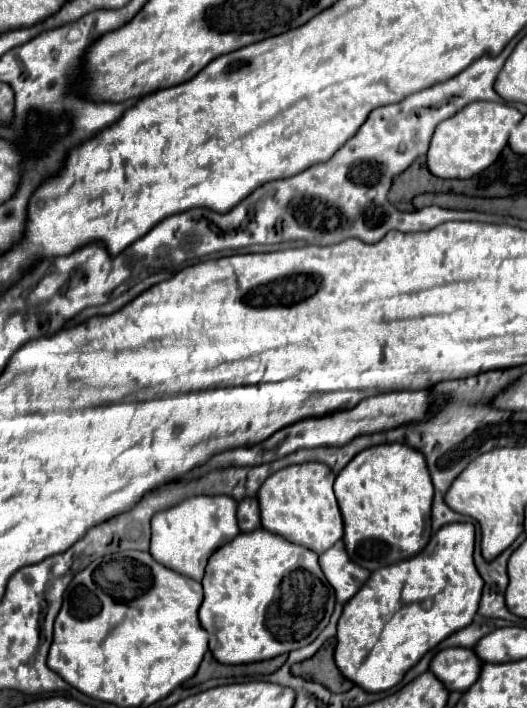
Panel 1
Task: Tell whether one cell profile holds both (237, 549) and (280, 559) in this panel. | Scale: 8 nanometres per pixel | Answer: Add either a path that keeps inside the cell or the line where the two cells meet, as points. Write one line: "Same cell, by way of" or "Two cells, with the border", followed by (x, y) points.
Same cell, by way of (262, 545), (282, 551)

